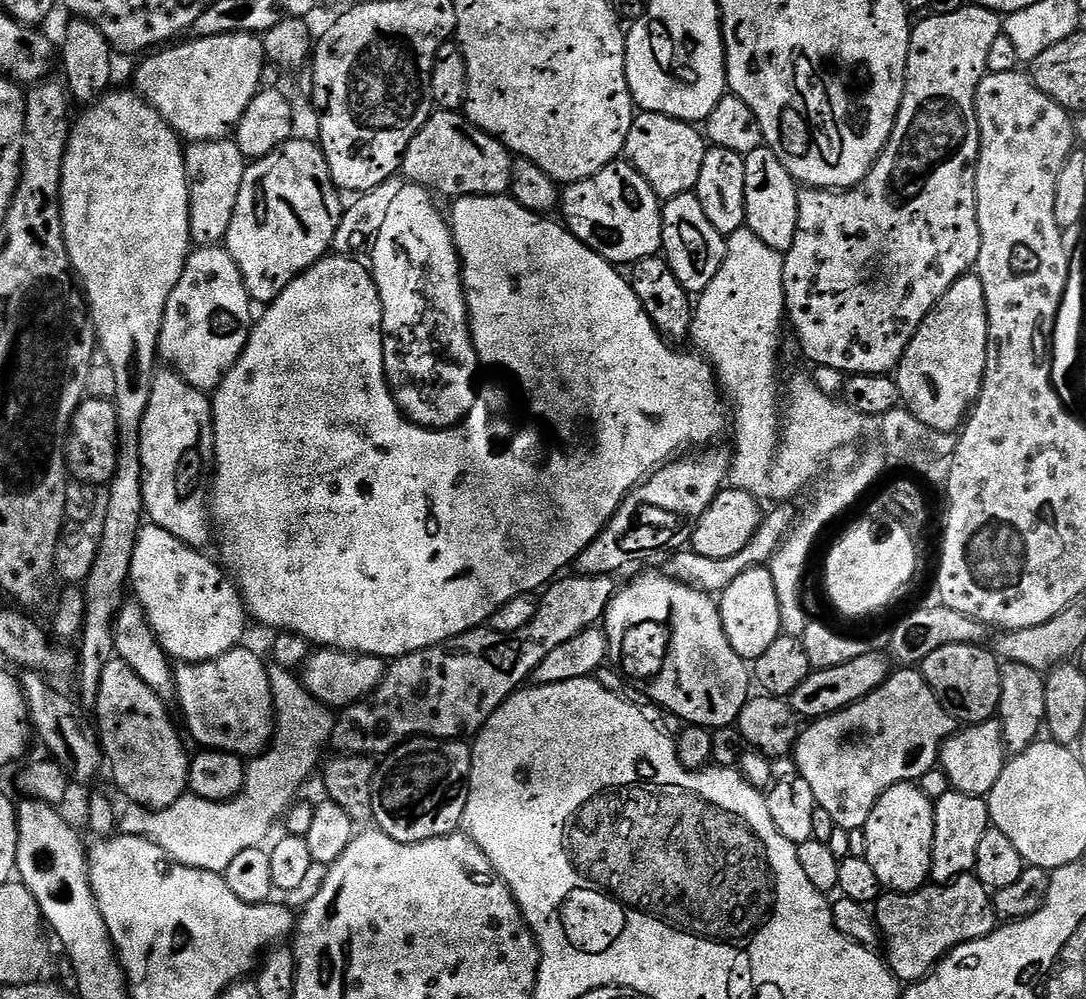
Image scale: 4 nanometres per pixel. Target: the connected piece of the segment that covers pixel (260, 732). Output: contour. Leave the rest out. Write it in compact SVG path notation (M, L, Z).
M238 646L204 664L181 663L175 669L176 694L188 732L200 746L252 758L268 747L274 735L274 709L268 681L269 665L244 647Z

